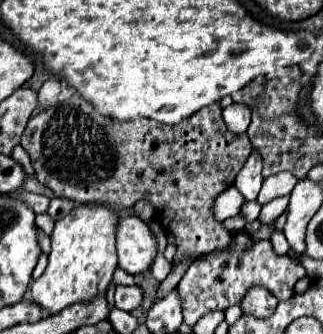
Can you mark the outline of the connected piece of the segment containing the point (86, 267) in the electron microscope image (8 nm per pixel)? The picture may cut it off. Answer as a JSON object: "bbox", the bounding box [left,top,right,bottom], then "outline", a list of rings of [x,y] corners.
{"bbox":[31,205,117,315],"outline":[[[81,205],[67,217],[55,221],[51,233],[49,265],[39,279],[31,283],[31,299],[49,315],[63,311],[75,303],[89,303],[107,293],[117,267],[115,253],[117,215],[101,205]]]}

